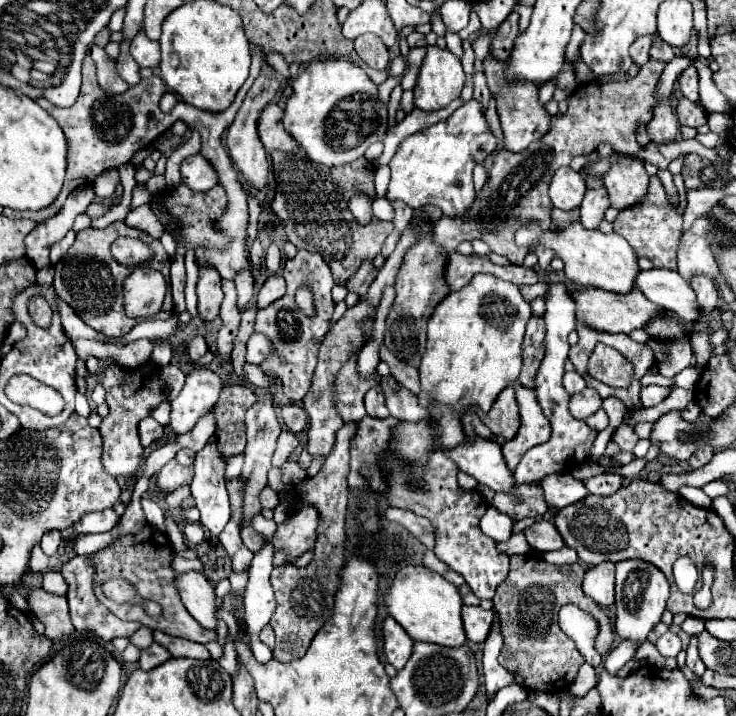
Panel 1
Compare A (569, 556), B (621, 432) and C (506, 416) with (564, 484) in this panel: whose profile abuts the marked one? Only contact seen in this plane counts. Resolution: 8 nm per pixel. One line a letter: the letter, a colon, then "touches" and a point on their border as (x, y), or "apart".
A: apart
B: apart
C: apart

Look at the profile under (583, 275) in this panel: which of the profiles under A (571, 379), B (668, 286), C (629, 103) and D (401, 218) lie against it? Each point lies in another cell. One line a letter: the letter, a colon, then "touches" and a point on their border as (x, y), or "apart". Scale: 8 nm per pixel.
A: apart
B: touches (635, 278)
C: touches (519, 227)
D: apart

